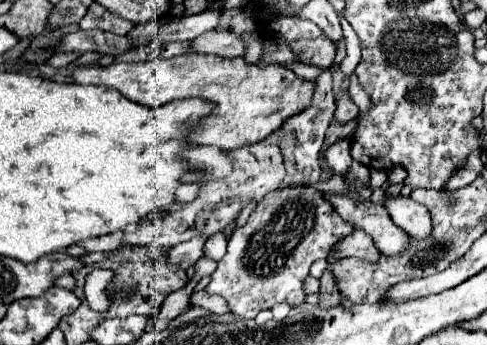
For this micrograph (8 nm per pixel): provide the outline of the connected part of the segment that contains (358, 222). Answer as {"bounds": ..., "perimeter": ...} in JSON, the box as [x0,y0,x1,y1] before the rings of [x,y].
{"bounds":[328,195,410,255],"perimeter":[[[328,195],[328,201],[336,209],[336,213],[346,219],[354,229],[366,231],[374,239],[374,247],[382,255],[402,255],[402,251],[410,247],[410,235],[392,223],[388,211],[382,205],[336,195]]]}

